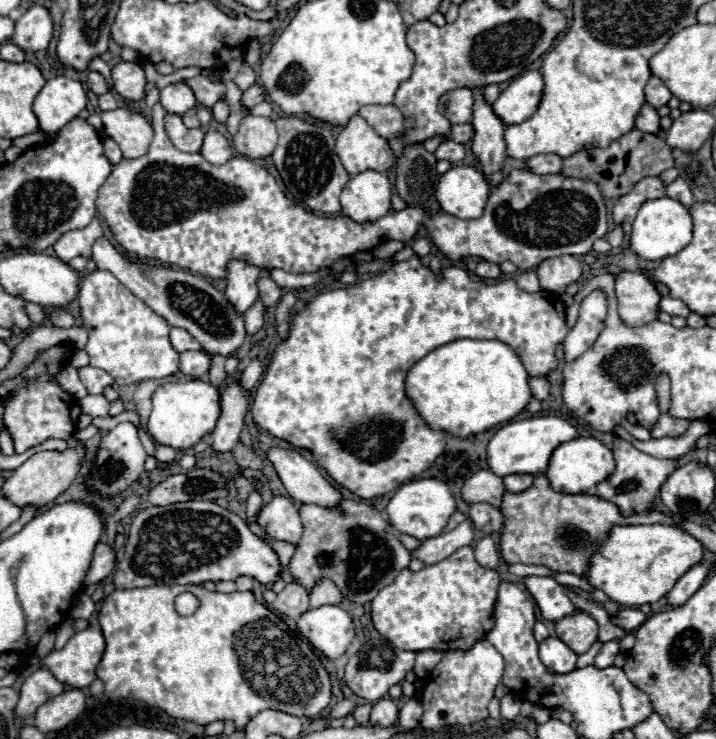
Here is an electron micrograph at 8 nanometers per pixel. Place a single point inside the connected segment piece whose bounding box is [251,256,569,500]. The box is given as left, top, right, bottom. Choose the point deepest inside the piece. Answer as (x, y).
(335, 386)

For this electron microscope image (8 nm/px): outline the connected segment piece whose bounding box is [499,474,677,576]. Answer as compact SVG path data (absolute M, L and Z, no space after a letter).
M535 474L533 486L525 492L505 492L501 506L505 512L505 528L499 548L503 548L503 560L507 564L537 564L555 572L573 572L577 576L585 576L589 556L607 538L615 524L677 524L673 518L657 510L625 518L619 514L615 504L597 496L555 492L545 474Z

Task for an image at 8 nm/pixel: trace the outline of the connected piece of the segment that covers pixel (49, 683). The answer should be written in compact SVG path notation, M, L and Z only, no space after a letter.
M39 668L35 670L25 684L21 686L19 692L19 702L15 706L15 716L17 718L31 718L35 710L49 698L61 694L65 686L51 674L49 668Z

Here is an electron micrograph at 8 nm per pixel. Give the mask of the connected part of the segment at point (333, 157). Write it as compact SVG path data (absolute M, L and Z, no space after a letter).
M283 116L277 120L277 130L279 142L273 150L273 162L281 174L281 180L285 182L287 194L297 204L303 204L317 214L341 214L339 196L349 182L349 174L345 172L335 152L335 138L331 126L311 124L299 116Z

